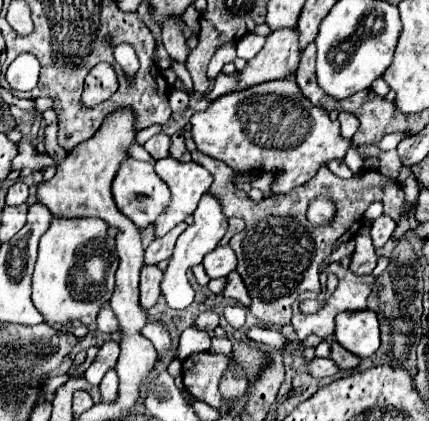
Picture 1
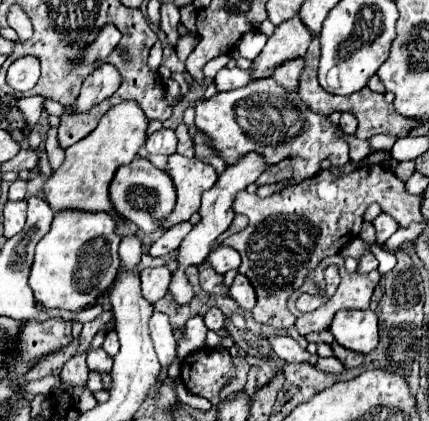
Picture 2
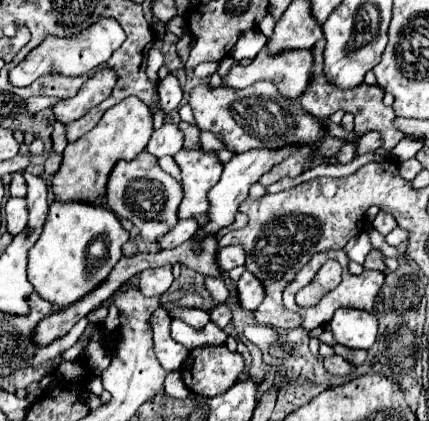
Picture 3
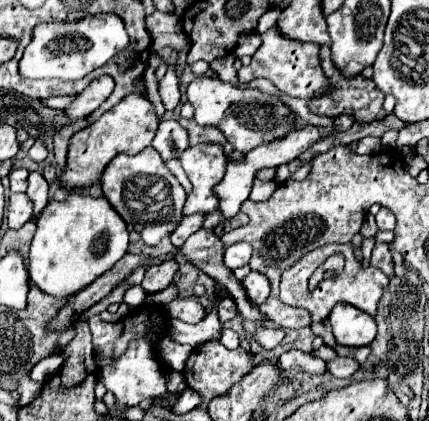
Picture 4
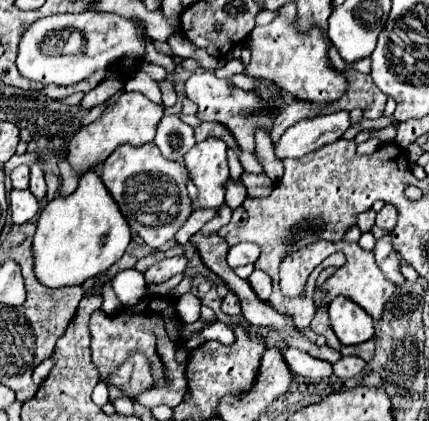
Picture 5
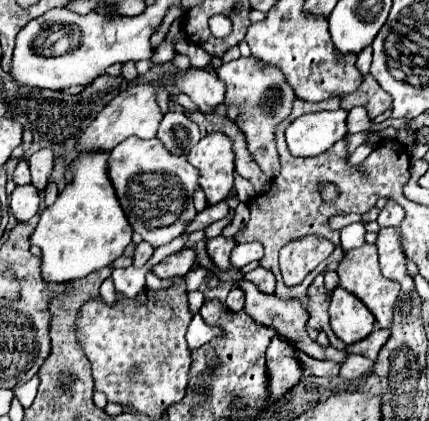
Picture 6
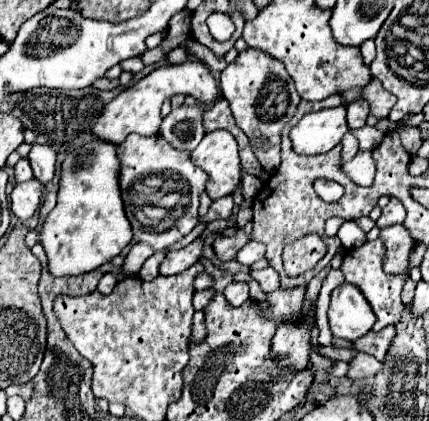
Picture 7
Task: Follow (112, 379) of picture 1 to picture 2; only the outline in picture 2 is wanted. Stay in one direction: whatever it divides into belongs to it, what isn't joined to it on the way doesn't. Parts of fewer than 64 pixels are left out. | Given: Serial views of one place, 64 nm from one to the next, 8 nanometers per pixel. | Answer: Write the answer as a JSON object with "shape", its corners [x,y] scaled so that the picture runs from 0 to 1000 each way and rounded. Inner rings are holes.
{"shape":[[[233,824],[224,831],[203,834],[200,860],[207,879],[233,884],[238,907],[242,907],[242,926],[252,931],[252,922],[256,922],[259,912],[256,881],[263,869],[261,850]]]}

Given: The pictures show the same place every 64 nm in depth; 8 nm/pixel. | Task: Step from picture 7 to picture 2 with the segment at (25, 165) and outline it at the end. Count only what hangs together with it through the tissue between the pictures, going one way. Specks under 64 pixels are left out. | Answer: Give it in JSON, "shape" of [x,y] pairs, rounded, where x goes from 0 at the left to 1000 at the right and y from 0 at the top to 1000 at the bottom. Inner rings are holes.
{"shape":[[[37,428],[28,442],[23,442],[23,456],[19,456],[19,475],[56,475],[61,466],[61,432],[56,428]]]}

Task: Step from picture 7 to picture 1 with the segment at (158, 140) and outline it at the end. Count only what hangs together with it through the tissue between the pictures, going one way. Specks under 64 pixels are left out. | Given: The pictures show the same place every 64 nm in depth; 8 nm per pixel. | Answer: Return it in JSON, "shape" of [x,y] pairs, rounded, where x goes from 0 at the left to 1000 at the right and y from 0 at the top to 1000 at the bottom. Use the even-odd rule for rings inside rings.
{"shape":[[[298,375],[280,390],[280,404],[261,432],[261,466],[266,480],[275,489],[275,499],[298,513],[322,542],[340,542],[350,537],[392,489],[396,480],[396,456],[392,442],[378,437],[359,409],[359,394],[350,394],[345,385],[326,385],[312,375]]]}

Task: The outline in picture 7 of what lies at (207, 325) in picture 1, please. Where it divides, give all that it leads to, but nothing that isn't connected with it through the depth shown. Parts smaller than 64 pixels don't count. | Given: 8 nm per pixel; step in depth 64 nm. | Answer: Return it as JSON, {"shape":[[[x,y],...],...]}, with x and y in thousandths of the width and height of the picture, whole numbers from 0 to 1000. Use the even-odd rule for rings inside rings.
{"shape":[[[541,670],[527,694],[522,694],[531,722],[545,722],[545,727],[559,727],[578,713],[578,675],[573,670]]]}

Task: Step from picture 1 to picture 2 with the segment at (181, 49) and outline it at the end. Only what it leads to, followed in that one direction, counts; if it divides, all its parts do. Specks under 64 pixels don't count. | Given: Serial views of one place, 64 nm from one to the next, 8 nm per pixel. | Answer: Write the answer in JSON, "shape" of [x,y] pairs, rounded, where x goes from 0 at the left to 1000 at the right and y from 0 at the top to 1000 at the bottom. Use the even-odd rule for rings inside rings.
{"shape":[[[382,10],[373,19],[373,33],[378,33],[378,48],[373,48],[373,67],[378,76],[387,81],[387,95],[401,114],[410,114],[415,105],[415,57],[420,57],[420,24],[406,14],[406,10]]]}

